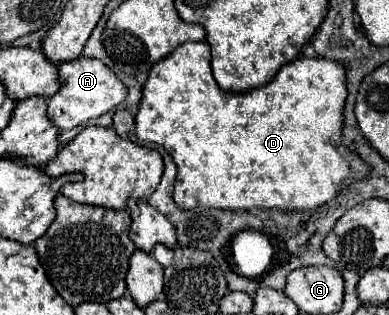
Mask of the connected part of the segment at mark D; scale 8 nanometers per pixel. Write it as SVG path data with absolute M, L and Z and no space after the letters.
M202 41L202 43L182 43L180 47L176 47L168 57L164 57L162 61L158 61L150 73L148 79L142 87L142 101L138 105L138 115L136 115L136 137L140 141L148 141L148 143L158 143L162 145L166 151L174 151L170 153L174 157L174 163L178 167L178 175L176 175L176 183L174 183L174 201L180 209L192 209L192 207L220 207L220 209L282 209L282 211L302 211L302 209L314 209L318 205L324 205L326 201L332 201L336 197L336 193L340 191L340 185L344 187L348 181L352 181L356 175L364 177L364 173L368 171L368 165L364 165L364 161L360 161L352 151L348 151L346 147L340 145L340 131L342 131L342 107L344 107L344 99L346 99L346 77L344 77L344 69L340 63L330 61L330 59L320 59L320 57L298 57L296 61L280 67L280 71L262 87L256 89L248 89L248 91L222 91L214 77L212 77L212 69L210 69L210 47Z

